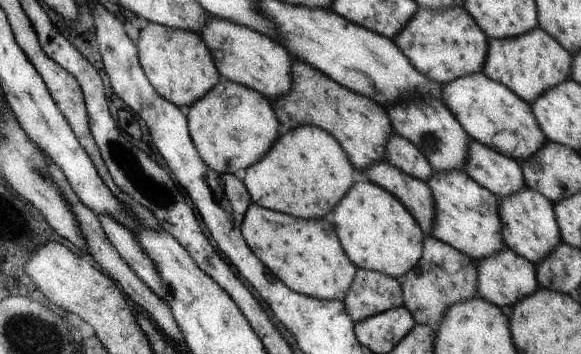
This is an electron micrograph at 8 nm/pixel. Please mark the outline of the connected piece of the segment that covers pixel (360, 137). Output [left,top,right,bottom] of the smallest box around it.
[272,58,394,171]

